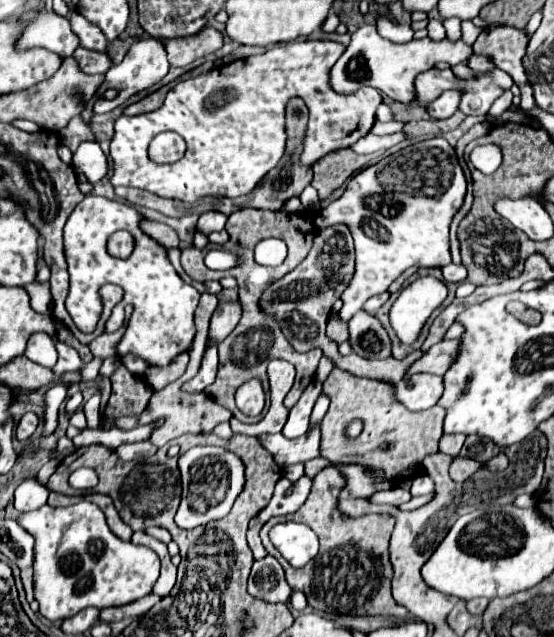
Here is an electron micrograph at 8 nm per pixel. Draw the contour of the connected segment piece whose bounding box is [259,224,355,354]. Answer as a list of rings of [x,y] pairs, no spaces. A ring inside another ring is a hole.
[[[339,224],[335,228],[327,228],[325,238],[317,238],[313,242],[313,248],[295,270],[273,282],[261,296],[259,308],[267,316],[275,318],[281,328],[287,328],[287,340],[297,352],[307,352],[319,346],[325,354],[335,344],[327,338],[325,326],[331,312],[333,302],[341,296],[341,292],[347,288],[351,274],[353,274],[353,238],[347,230],[347,226]]]

